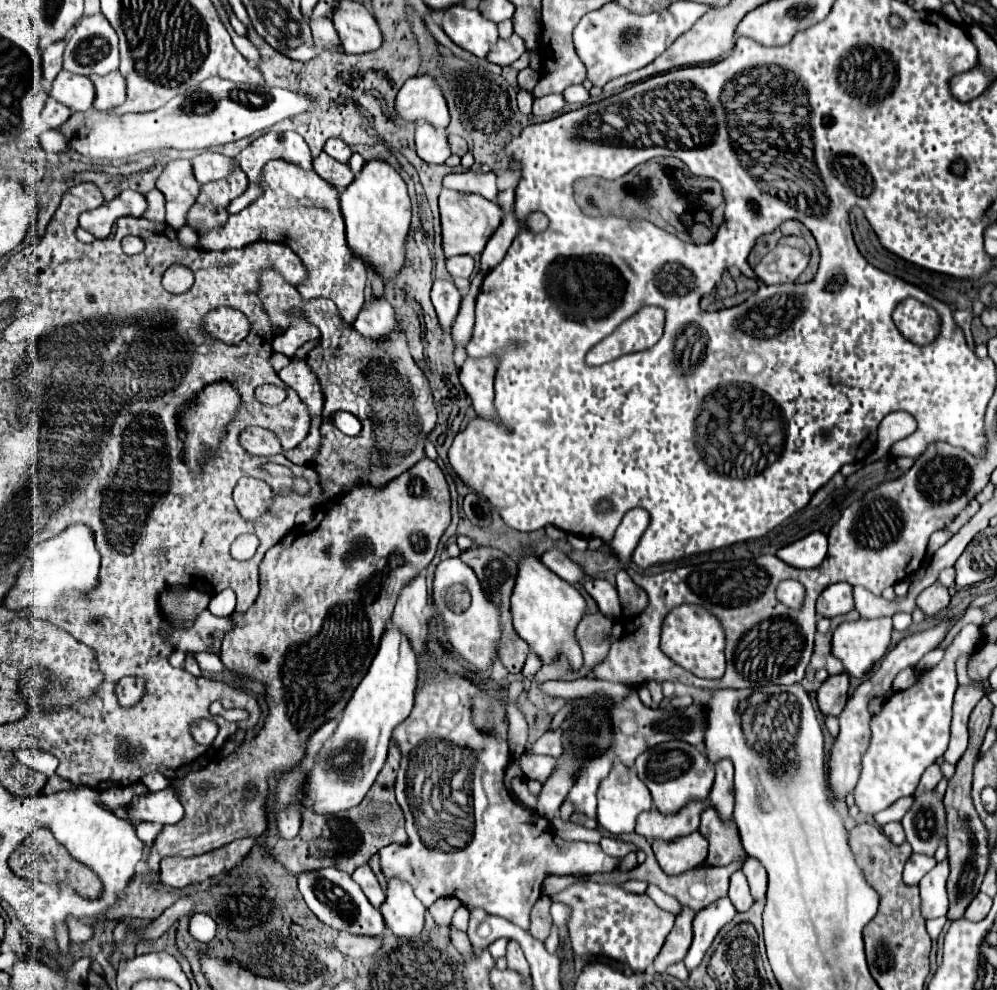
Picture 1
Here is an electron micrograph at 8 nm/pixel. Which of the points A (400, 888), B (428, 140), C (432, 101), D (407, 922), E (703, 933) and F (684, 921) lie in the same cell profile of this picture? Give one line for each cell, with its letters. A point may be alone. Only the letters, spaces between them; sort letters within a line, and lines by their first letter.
A D
B
C
E
F

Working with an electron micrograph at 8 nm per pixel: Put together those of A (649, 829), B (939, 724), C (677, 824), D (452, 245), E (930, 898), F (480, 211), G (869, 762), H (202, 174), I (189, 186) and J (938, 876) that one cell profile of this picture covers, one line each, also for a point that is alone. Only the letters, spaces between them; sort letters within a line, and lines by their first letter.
A C
B G
D F
E J
H
I

